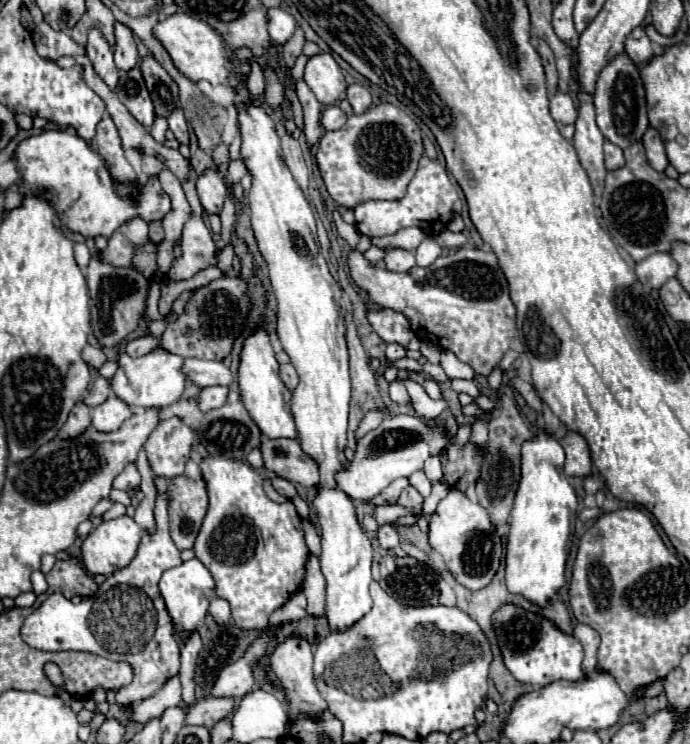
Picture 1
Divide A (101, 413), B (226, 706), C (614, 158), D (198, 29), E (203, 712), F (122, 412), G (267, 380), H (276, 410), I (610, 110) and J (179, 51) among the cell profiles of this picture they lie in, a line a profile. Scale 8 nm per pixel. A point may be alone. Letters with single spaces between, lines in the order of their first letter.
A F
B E
C
D J
G H
I

